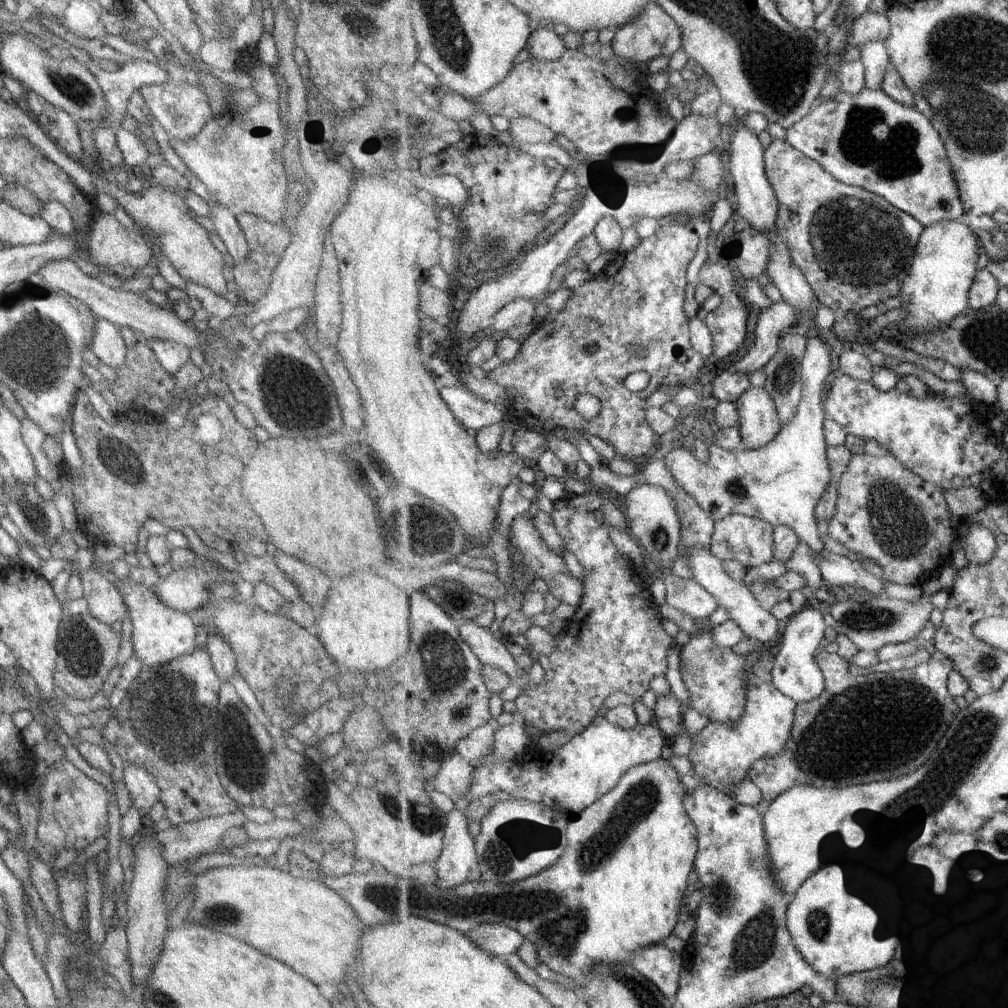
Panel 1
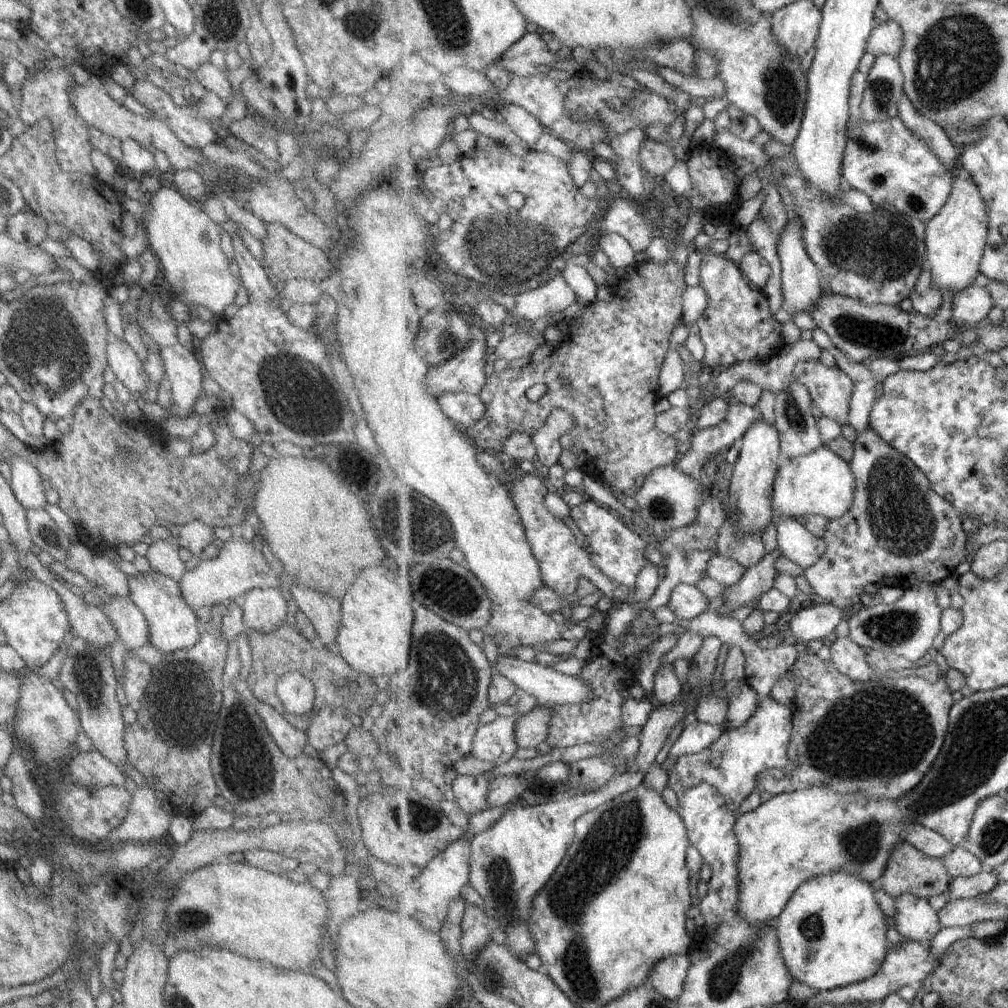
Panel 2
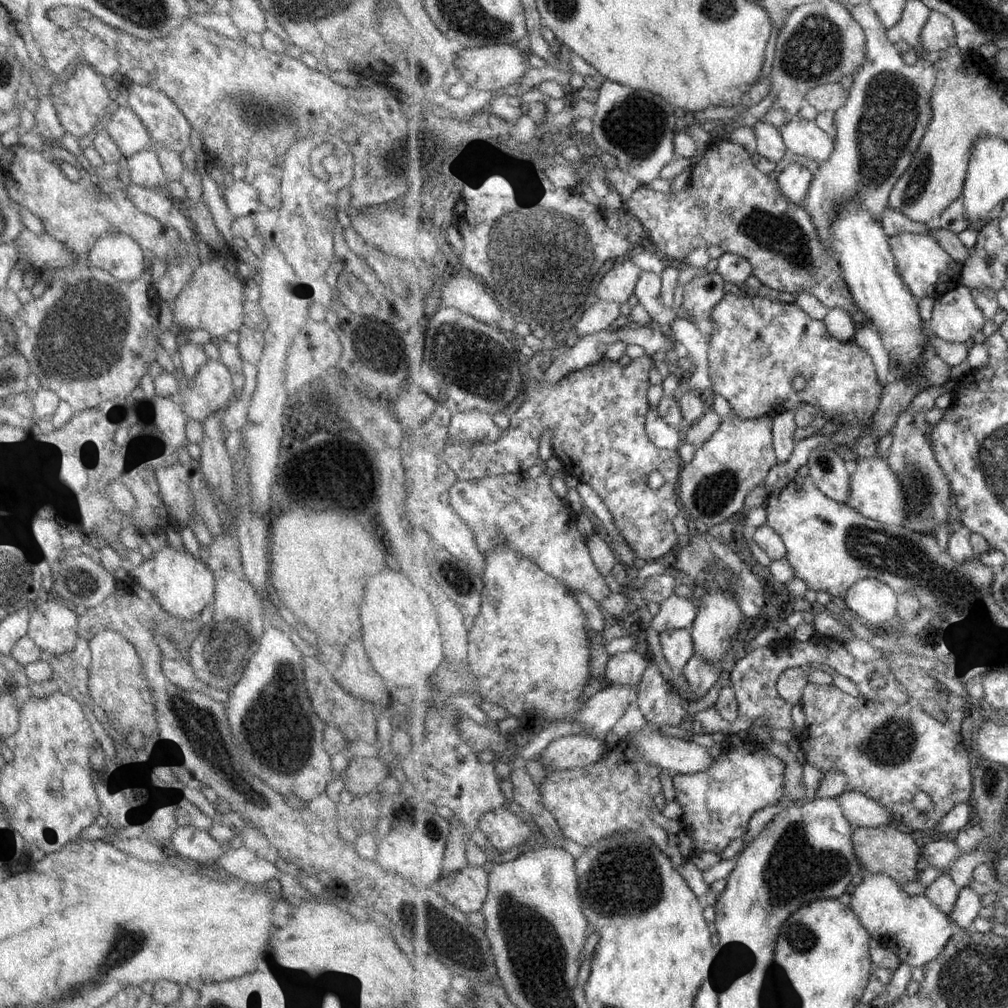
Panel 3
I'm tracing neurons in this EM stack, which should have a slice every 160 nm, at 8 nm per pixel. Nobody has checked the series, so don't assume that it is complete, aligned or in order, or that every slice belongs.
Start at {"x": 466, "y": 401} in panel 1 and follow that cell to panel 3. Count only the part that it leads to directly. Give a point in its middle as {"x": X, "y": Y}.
{"x": 474, "y": 427}

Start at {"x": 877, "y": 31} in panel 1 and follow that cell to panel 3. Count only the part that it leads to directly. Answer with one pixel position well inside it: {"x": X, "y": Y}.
{"x": 941, "y": 32}

